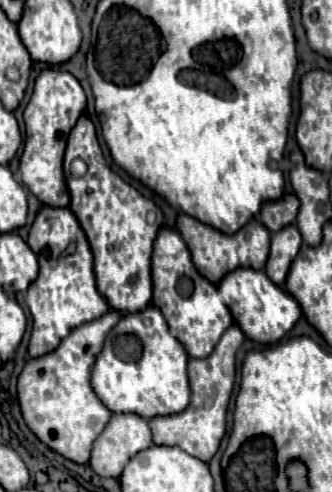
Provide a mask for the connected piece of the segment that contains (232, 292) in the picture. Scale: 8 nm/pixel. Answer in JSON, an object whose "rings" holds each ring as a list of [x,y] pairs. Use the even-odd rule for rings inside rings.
{"rings":[[[234,269],[220,283],[214,283],[220,291],[226,307],[230,309],[236,325],[244,335],[256,343],[276,343],[280,341],[300,319],[300,305],[286,293],[286,289],[274,285],[264,271],[256,269]]]}

